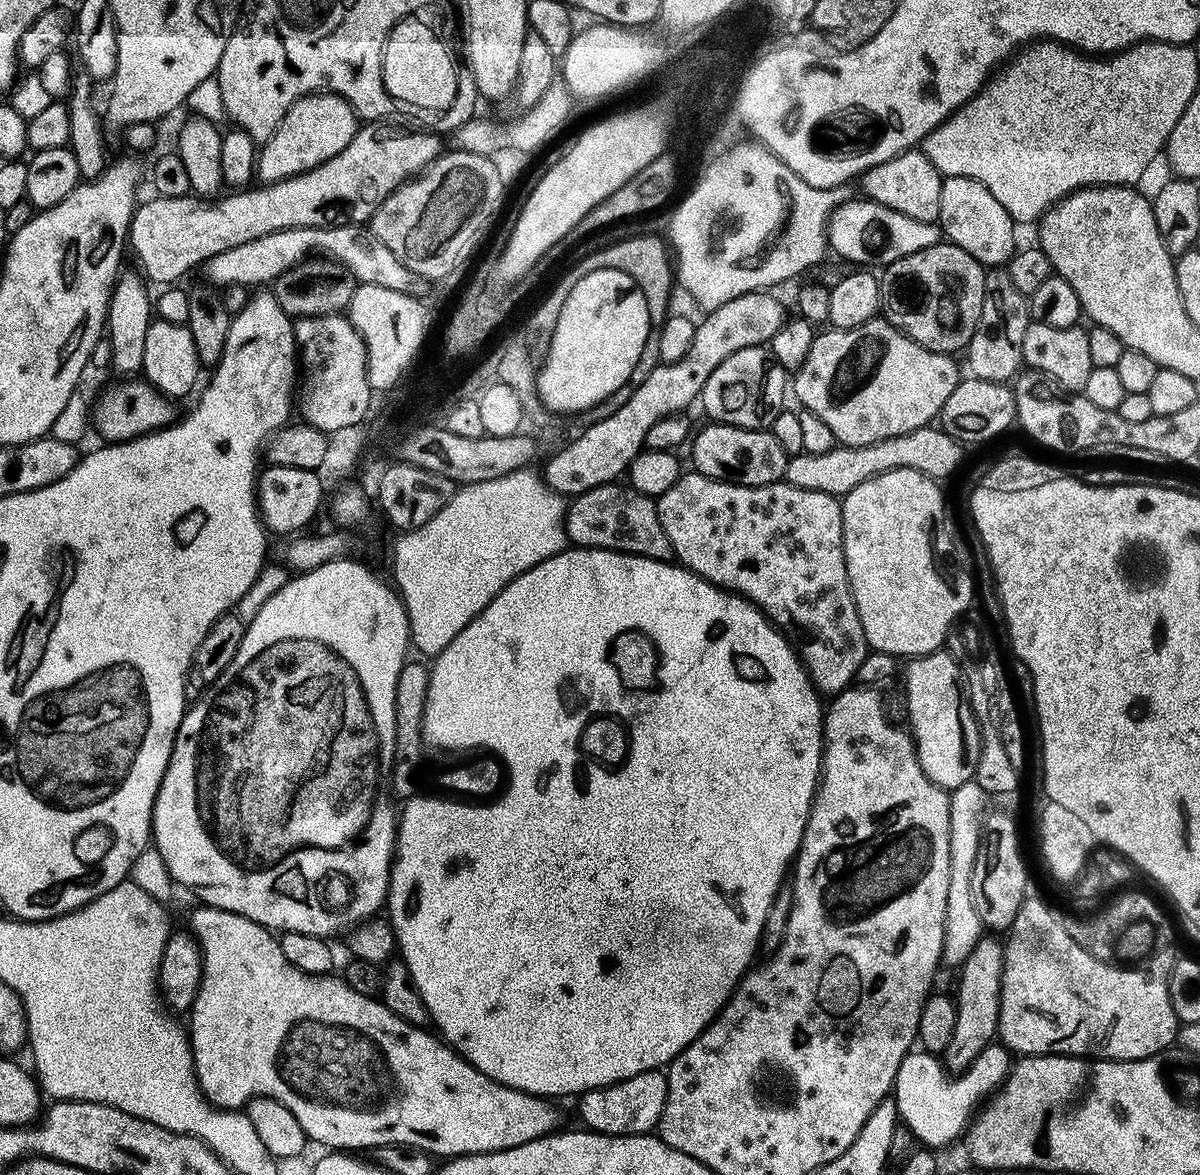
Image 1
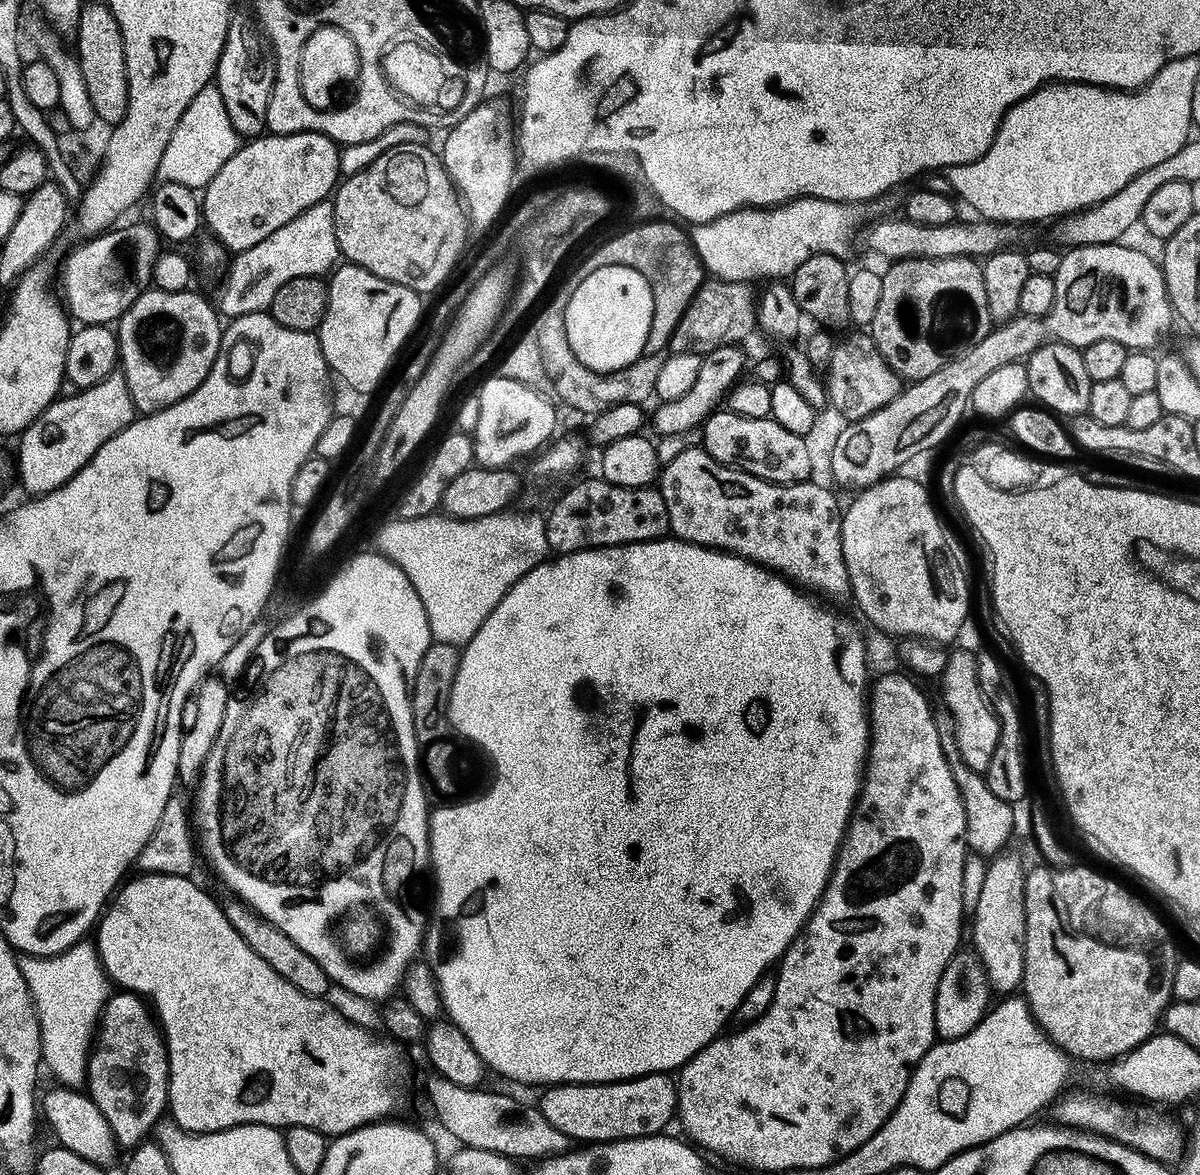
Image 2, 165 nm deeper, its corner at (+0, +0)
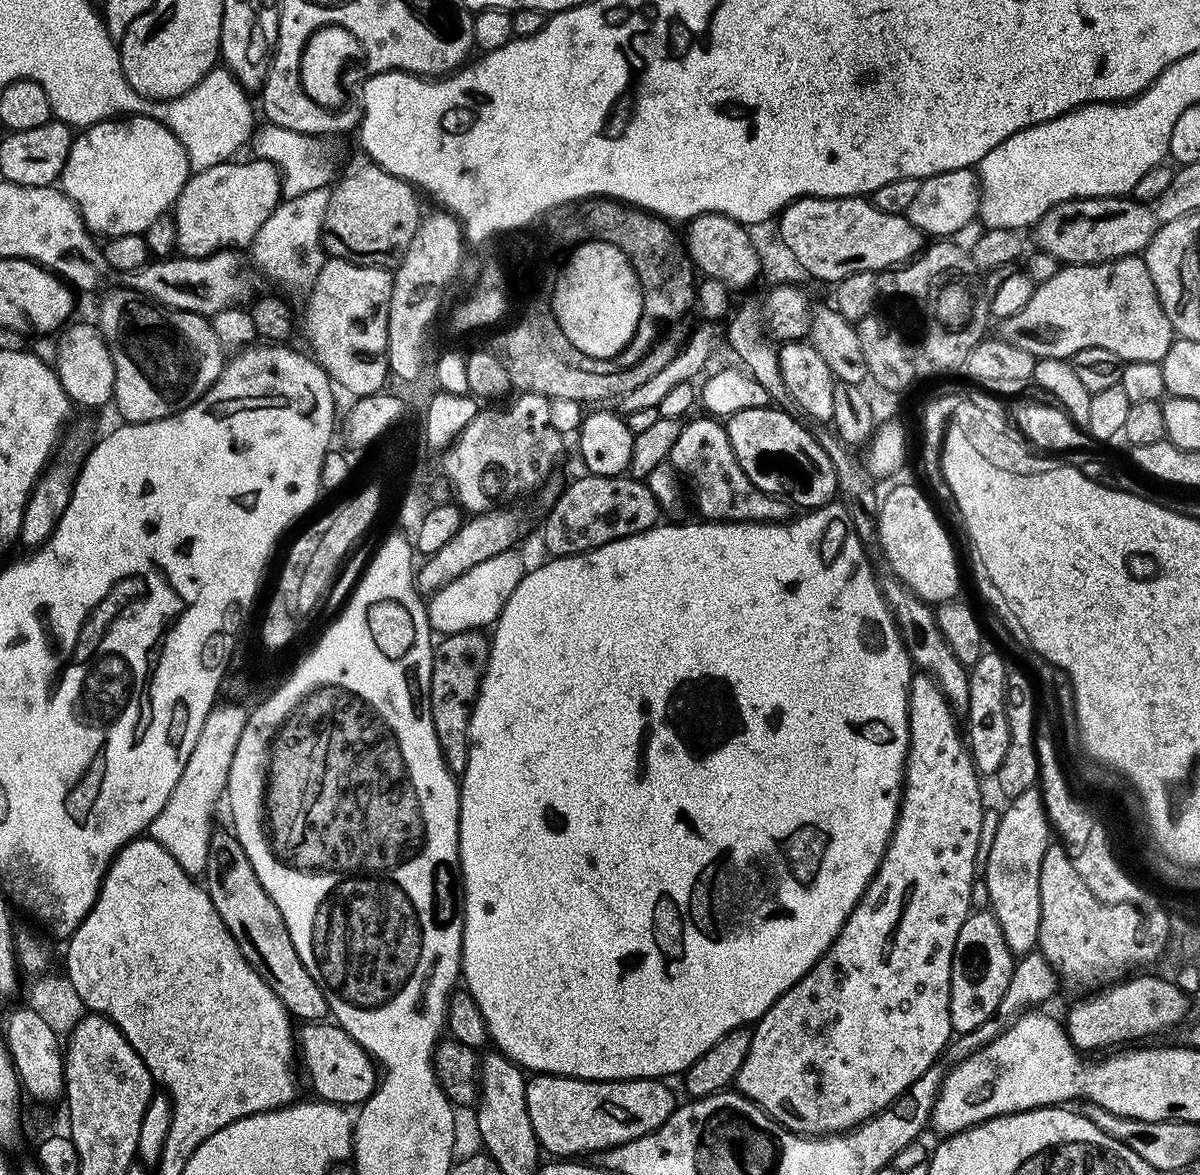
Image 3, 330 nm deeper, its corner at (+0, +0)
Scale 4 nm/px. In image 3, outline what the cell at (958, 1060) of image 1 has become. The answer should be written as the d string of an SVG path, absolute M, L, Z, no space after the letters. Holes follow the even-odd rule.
M1037 787L1023 791L1013 797L1007 804L1008 808L1001 811L998 829L992 843L987 860L987 870L983 875L986 892L990 900L989 907L998 918L999 925L1004 929L1007 946L1013 955L1028 955L1039 945L1041 922L1041 894L1039 890L1040 868L1044 854L1050 843L1052 834L1048 816L1044 810L1044 800Z

